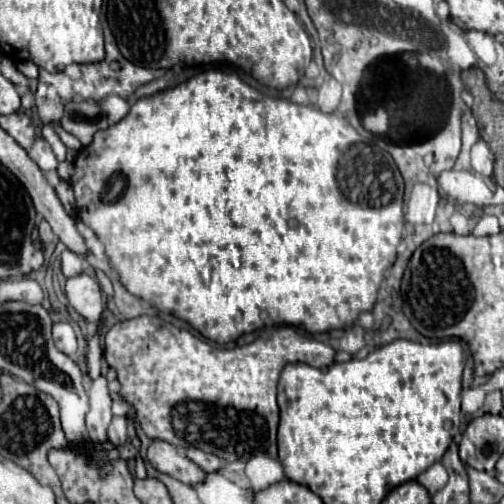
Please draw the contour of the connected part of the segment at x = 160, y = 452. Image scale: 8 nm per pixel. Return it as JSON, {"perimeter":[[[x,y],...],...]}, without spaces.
{"perimeter":[[[153,440],[151,446],[147,448],[147,458],[151,466],[163,474],[169,474],[185,484],[199,484],[205,478],[205,472],[191,462],[185,454],[181,454],[175,446],[163,440]]]}

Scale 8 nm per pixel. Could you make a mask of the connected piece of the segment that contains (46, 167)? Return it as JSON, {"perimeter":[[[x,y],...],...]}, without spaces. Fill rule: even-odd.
{"perimeter":[[[37,138],[35,140],[35,144],[33,144],[33,148],[29,150],[29,156],[31,156],[31,160],[45,172],[45,174],[49,174],[51,178],[57,178],[57,158],[55,158],[55,154],[53,154],[53,150],[51,150],[51,146],[49,146],[49,142],[47,140],[43,140],[43,138]]]}

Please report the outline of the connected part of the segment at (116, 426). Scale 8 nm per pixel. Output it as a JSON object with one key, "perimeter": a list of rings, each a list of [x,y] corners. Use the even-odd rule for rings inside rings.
{"perimeter":[[[113,416],[109,426],[109,442],[115,446],[123,446],[127,442],[127,422],[125,418]]]}

